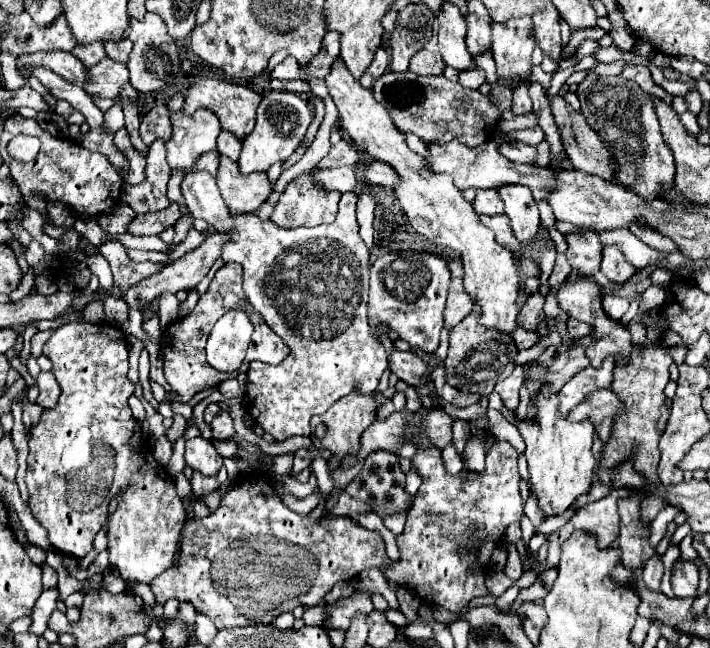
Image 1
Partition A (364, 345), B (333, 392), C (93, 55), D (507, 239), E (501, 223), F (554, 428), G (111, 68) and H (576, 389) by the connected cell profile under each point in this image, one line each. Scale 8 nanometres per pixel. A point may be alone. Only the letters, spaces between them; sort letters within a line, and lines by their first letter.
A B
C
D E
F
G
H

